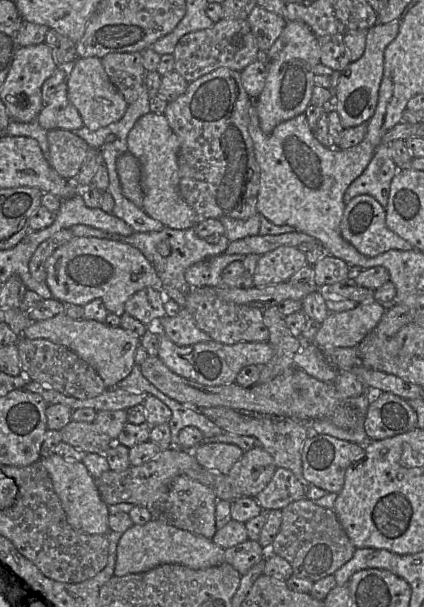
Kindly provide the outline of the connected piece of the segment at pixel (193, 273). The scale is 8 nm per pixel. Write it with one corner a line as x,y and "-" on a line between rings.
221,254
190,266
185,272
185,280
191,286
216,287
222,284
222,272
235,261
242,261
246,255

